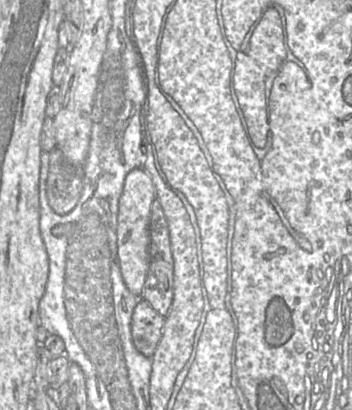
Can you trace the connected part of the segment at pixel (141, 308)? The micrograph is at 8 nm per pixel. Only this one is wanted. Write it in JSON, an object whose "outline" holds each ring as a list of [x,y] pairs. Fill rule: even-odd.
{"outline":[[[141,300],[135,307],[131,321],[131,337],[138,352],[151,358],[161,340],[165,317]]]}

